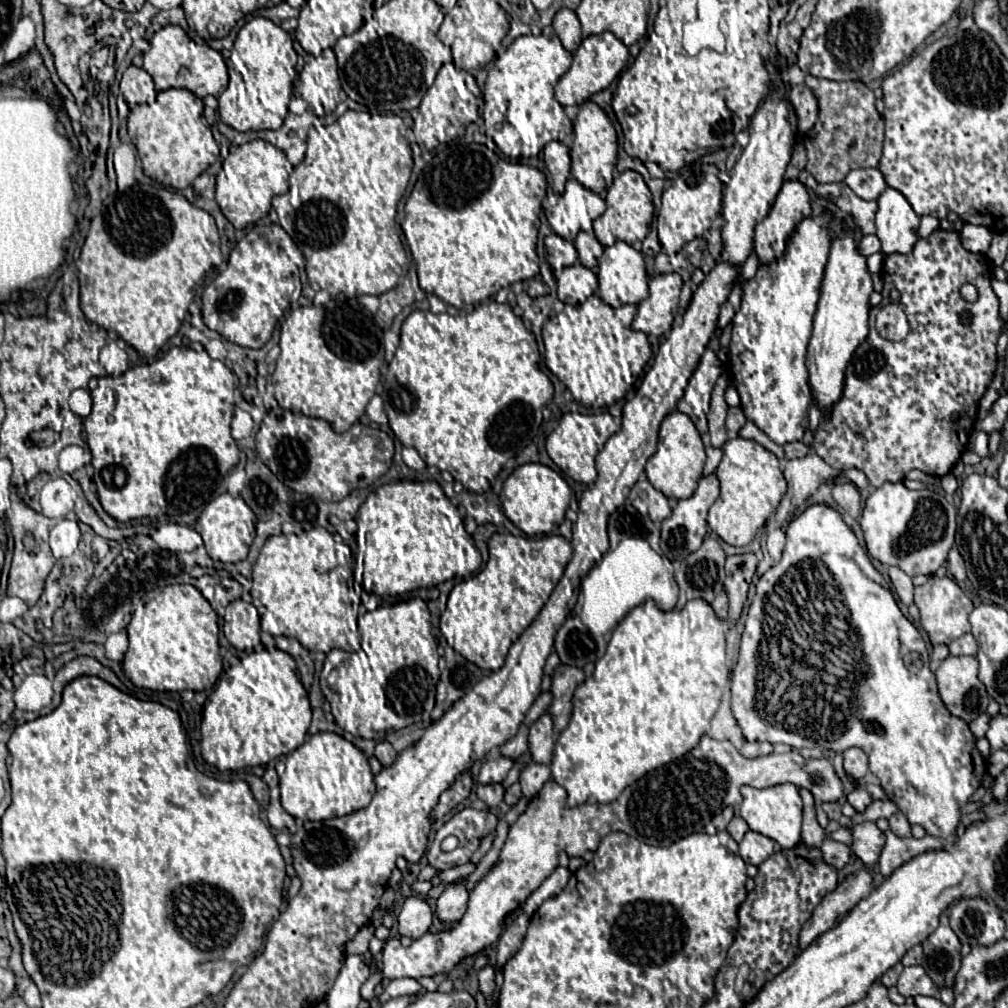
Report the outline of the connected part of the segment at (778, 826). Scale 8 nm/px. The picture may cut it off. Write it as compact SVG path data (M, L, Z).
M791 783L767 787L767 789L755 789L755 787L743 787L741 789L743 803L739 809L739 815L745 819L751 831L757 831L769 839L773 839L781 849L791 849L795 847L801 839L801 811L803 803L799 797L799 791Z

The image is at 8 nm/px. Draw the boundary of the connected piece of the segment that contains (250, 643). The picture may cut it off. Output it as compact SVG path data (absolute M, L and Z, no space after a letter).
M237 599L229 603L225 617L223 617L223 633L227 641L239 649L239 651L253 651L255 645L260 644L260 616L266 609L260 606L256 609L253 603L247 603L243 599Z

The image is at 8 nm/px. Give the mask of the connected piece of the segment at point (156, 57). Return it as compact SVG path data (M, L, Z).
M167 25L153 35L151 49L143 55L143 69L153 77L157 91L181 87L181 89L193 91L201 99L205 95L219 95L221 91L225 91L229 81L227 65L221 53L211 49L209 45L197 45L177 25Z

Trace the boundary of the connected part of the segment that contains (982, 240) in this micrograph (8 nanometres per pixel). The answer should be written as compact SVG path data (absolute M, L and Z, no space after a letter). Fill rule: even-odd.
M965 225L961 231L961 243L967 247L971 253L987 253L991 245L991 231L987 227L975 227L975 225Z

